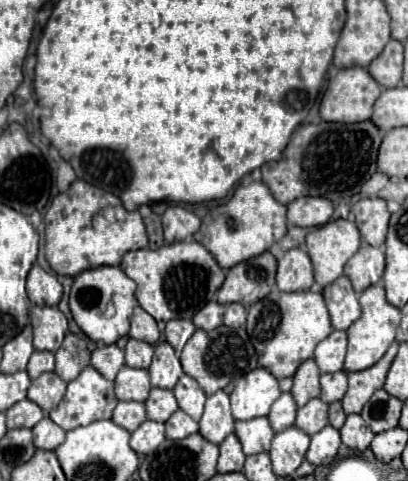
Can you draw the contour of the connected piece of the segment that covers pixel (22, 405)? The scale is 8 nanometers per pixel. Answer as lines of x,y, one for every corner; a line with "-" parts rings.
24,399
6,411
6,425
8,425
8,429
16,429
16,427
28,427
30,429
42,417
44,417
44,411
34,401

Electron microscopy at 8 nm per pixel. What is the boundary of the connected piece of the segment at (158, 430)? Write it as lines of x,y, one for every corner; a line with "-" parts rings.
144,421
130,437
130,447
140,453
140,455
148,455
154,453
154,449
158,449
158,445
166,439
166,427
164,423
158,421

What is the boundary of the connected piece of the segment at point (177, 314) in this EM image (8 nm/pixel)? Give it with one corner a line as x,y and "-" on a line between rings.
194,239
162,245
160,249
128,251
120,267
132,281
136,281
136,299
156,321
192,319
198,309
214,299
226,277
214,255

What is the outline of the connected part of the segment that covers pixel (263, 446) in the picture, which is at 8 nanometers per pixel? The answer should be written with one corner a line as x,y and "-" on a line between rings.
256,417
248,421
236,421
234,429
236,437
242,443
242,449
246,455
266,453
270,449
270,441
274,437
274,431
266,417

